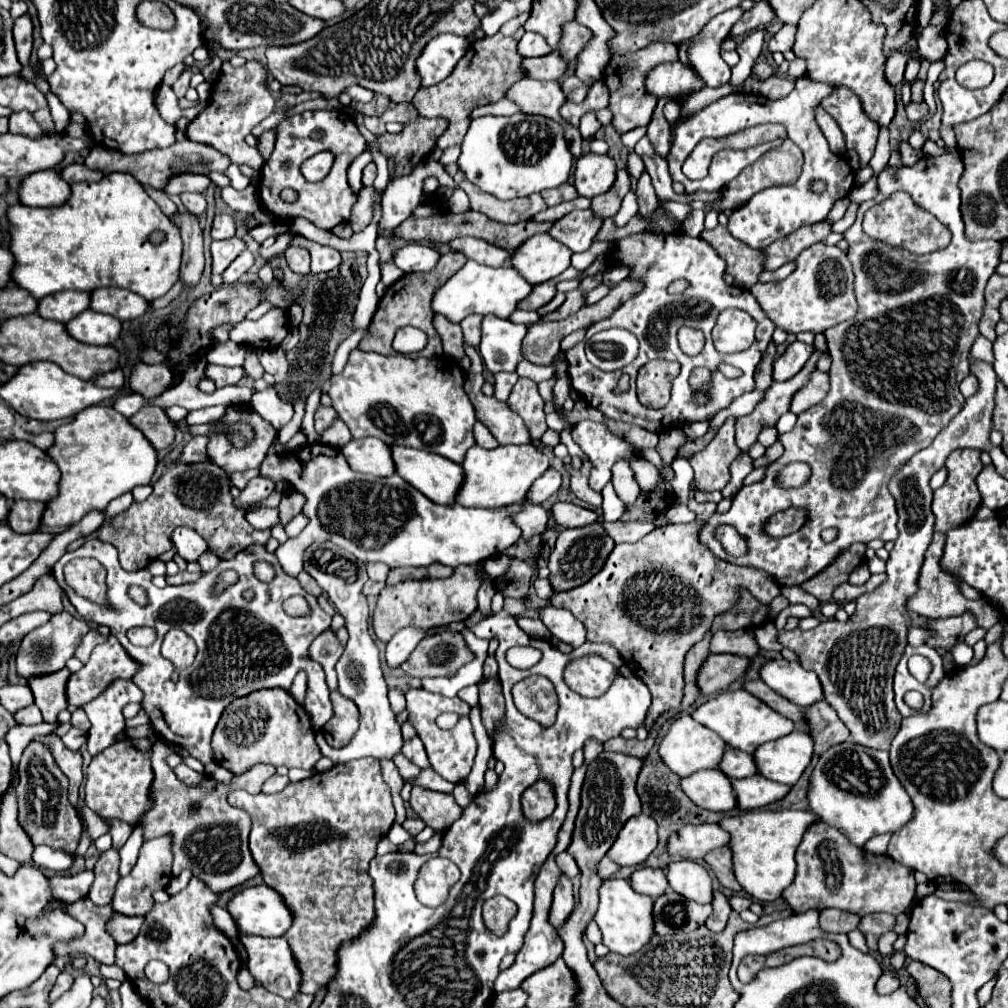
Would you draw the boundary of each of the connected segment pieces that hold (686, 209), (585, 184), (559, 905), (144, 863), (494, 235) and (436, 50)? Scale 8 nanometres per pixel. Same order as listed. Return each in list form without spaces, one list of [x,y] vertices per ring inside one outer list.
[[[668,202],[666,208],[670,210],[670,214],[672,214],[680,224],[682,224],[682,222],[690,216],[690,212],[692,212],[692,206],[690,206],[690,204],[680,204],[680,202]]]
[[[584,154],[576,160],[574,186],[580,196],[594,198],[612,188],[616,176],[616,162],[610,156]]]
[[[560,876],[560,882],[554,890],[554,902],[550,908],[550,924],[554,930],[562,928],[566,920],[570,918],[570,912],[574,910],[574,894],[572,894],[572,882],[566,876]]]
[[[162,836],[162,838],[154,838],[154,840],[144,840],[142,848],[140,848],[138,860],[132,872],[124,878],[120,878],[118,886],[116,886],[116,894],[112,900],[112,908],[120,914],[128,914],[128,916],[146,916],[150,912],[150,908],[154,906],[154,898],[152,892],[154,890],[162,890],[166,888],[172,880],[172,852],[170,852],[170,836]]]
[[[468,210],[460,216],[450,216],[450,214],[438,214],[438,216],[430,216],[424,220],[416,220],[416,218],[408,218],[404,220],[398,228],[396,228],[396,236],[398,238],[406,238],[406,240],[428,240],[428,242],[450,242],[458,236],[474,236],[474,238],[482,238],[494,246],[506,248],[510,252],[514,252],[514,248],[518,248],[522,242],[526,242],[530,236],[534,234],[542,234],[548,232],[552,228],[554,222],[518,222],[518,224],[502,224],[502,222],[494,222],[490,218],[486,218],[484,214],[478,214],[474,210]]]
[[[450,32],[436,36],[436,40],[430,40],[422,56],[418,56],[418,76],[422,80],[422,86],[434,86],[440,80],[448,78],[468,46],[468,38],[454,36]]]

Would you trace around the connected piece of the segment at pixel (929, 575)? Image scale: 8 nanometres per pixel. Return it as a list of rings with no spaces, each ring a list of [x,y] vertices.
[[[934,532],[934,538],[932,538],[932,544],[928,546],[926,550],[926,558],[924,558],[924,566],[922,566],[922,572],[920,572],[920,580],[918,580],[918,592],[908,600],[912,612],[920,614],[920,616],[926,616],[926,618],[950,618],[950,616],[962,616],[964,612],[972,612],[976,618],[978,618],[978,626],[982,628],[992,628],[994,624],[998,624],[1000,620],[1000,612],[990,608],[988,602],[970,602],[962,596],[960,592],[960,582],[956,578],[952,578],[950,574],[942,572],[940,566],[938,566],[938,560],[942,556],[942,548],[944,548],[944,540],[946,536],[940,534],[940,532]]]

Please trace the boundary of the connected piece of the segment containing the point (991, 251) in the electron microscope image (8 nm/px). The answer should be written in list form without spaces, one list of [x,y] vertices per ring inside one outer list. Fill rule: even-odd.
[[[958,150],[942,154],[942,156],[924,156],[912,168],[886,168],[878,177],[880,194],[874,200],[860,204],[856,222],[848,228],[846,240],[850,244],[848,258],[854,266],[854,290],[858,298],[858,314],[842,324],[836,324],[824,332],[828,342],[828,352],[832,356],[830,368],[830,392],[828,396],[812,406],[810,410],[798,416],[794,430],[780,434],[784,444],[784,456],[768,466],[766,478],[758,484],[742,486],[740,492],[732,500],[732,508],[724,514],[714,512],[699,532],[698,538],[702,544],[710,548],[710,552],[736,566],[748,566],[766,572],[772,576],[780,586],[800,586],[802,582],[810,580],[830,562],[834,562],[846,548],[854,542],[870,542],[870,540],[896,540],[896,506],[894,498],[888,492],[888,480],[894,476],[896,468],[902,466],[908,458],[912,458],[918,450],[932,444],[936,434],[962,410],[964,396],[958,392],[958,384],[968,376],[968,354],[976,340],[978,322],[984,312],[984,288],[988,278],[994,274],[996,266],[1000,264],[1000,250],[1002,244],[996,240],[980,240],[970,242],[964,236],[964,222],[960,216],[960,188],[958,180],[964,172],[962,156]],[[904,190],[908,192],[914,202],[934,214],[950,232],[952,242],[938,252],[916,256],[902,248],[892,248],[890,244],[878,242],[862,232],[862,216],[868,208],[886,200],[892,192]],[[790,462],[806,462],[812,470],[806,484],[798,488],[782,488],[778,484],[778,474]],[[786,508],[804,508],[808,512],[804,526],[790,536],[770,538],[762,532],[764,522]],[[718,524],[732,524],[740,536],[748,542],[748,554],[742,558],[728,556],[720,542],[714,538]],[[838,526],[840,534],[838,540],[832,544],[822,542],[820,532],[824,528]]]

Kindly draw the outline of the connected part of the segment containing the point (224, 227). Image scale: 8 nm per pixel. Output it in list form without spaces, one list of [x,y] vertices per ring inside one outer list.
[[[218,214],[214,218],[214,226],[212,226],[212,238],[214,240],[226,240],[232,238],[236,234],[236,222],[232,216],[228,214]]]

